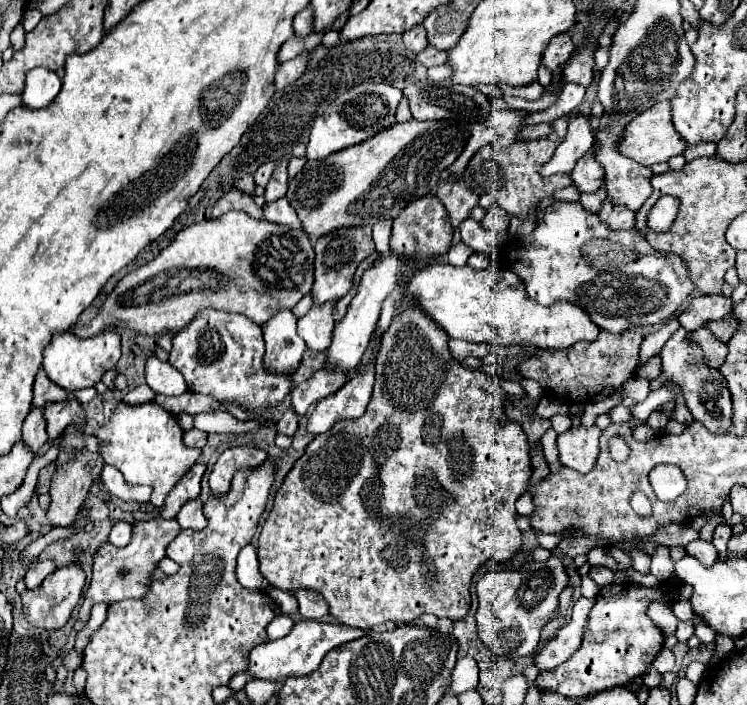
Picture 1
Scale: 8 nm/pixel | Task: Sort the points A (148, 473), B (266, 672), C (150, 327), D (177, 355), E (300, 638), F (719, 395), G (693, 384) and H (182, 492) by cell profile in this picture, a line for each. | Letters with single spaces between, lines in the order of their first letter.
A
B E
C
D
F G
H

